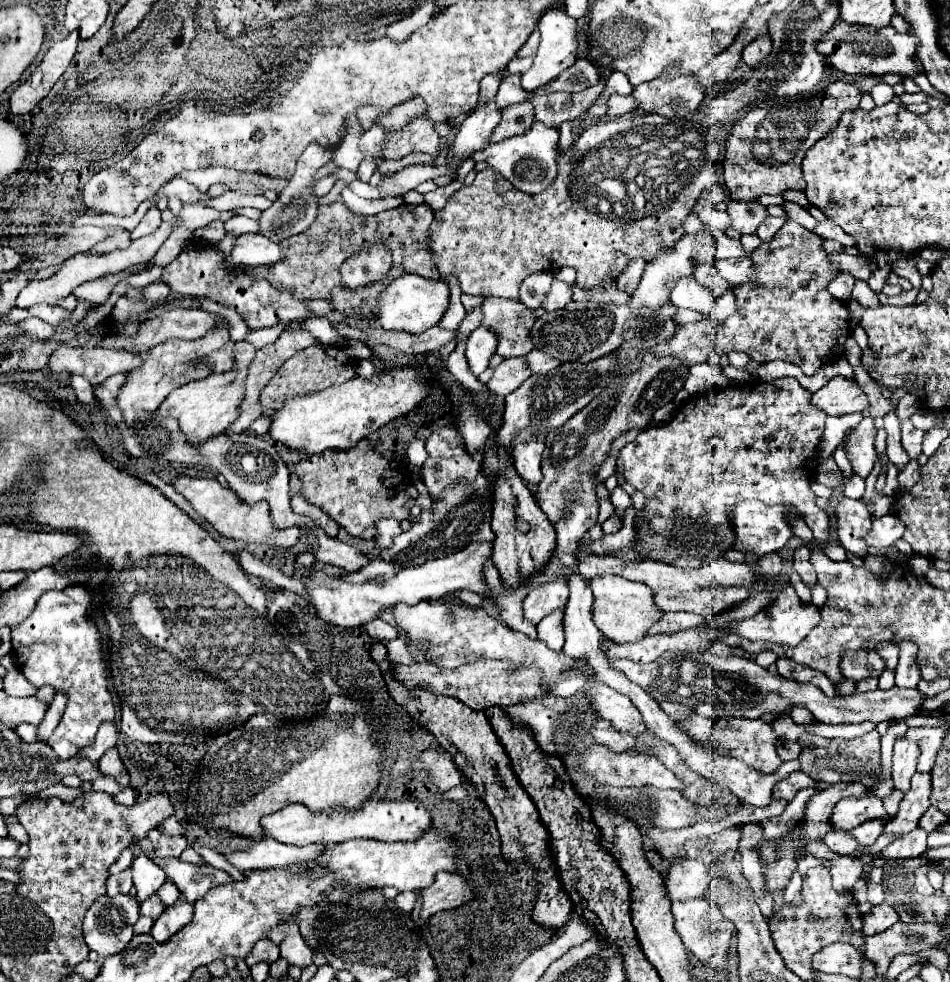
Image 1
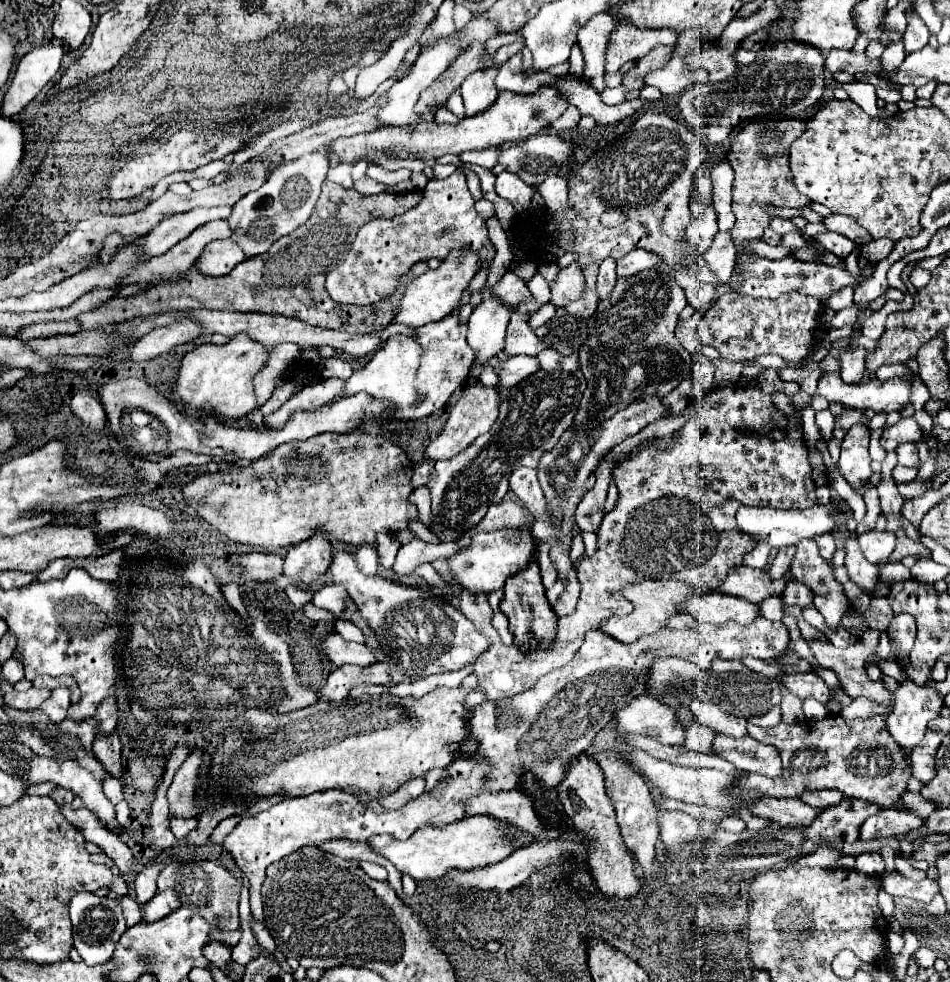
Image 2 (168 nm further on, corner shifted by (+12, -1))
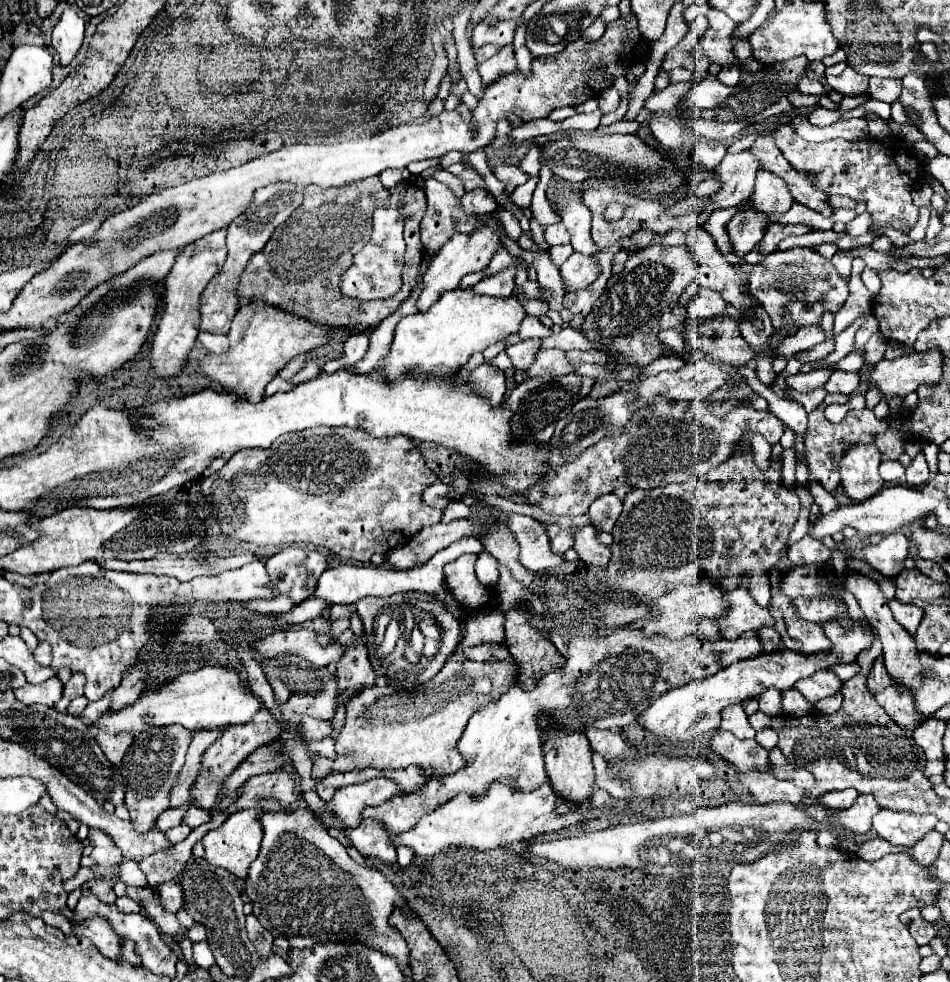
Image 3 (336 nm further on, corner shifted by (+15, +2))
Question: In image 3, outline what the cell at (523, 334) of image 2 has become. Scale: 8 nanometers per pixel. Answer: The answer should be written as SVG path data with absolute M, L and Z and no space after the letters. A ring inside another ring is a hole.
M561 328L559 334L545 338L541 348L543 350L545 348L561 348L561 350L591 350L591 348L597 348L597 350L605 352L605 346L601 342L593 342L583 332L573 330L573 328Z

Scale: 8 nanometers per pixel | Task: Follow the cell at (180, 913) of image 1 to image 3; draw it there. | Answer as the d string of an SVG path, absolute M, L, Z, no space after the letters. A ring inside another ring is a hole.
M175 880L165 882L165 884L157 890L157 894L159 894L163 906L165 906L169 912L179 912L179 910L183 908L183 898L185 898L185 894L183 894L183 888L181 888L179 882L175 882Z

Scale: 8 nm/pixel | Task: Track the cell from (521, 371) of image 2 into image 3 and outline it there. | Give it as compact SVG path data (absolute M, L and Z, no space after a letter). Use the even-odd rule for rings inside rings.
M541 350L535 364L527 370L529 376L565 376L573 372L575 366L567 360L565 350Z

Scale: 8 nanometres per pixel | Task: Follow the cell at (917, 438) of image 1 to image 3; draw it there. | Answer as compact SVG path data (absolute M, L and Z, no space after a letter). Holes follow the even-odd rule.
M919 454L917 458L913 458L911 466L906 468L905 477L907 485L919 488L928 482L929 474L930 471L927 462L925 462L925 456Z

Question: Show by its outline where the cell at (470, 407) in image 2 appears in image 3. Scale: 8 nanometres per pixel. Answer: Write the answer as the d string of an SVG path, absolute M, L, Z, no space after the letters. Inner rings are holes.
M485 362L471 372L469 382L477 394L489 396L491 404L497 406L503 402L503 396L505 396L505 372L503 370Z

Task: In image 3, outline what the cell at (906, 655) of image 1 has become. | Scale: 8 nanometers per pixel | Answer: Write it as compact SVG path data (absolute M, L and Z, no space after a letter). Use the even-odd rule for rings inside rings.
M895 598L889 602L889 608L891 608L895 620L897 620L905 630L909 630L911 634L915 634L919 622L921 622L921 618L923 618L923 610L921 610L919 606L915 606L915 604L903 604L903 602L895 600Z

